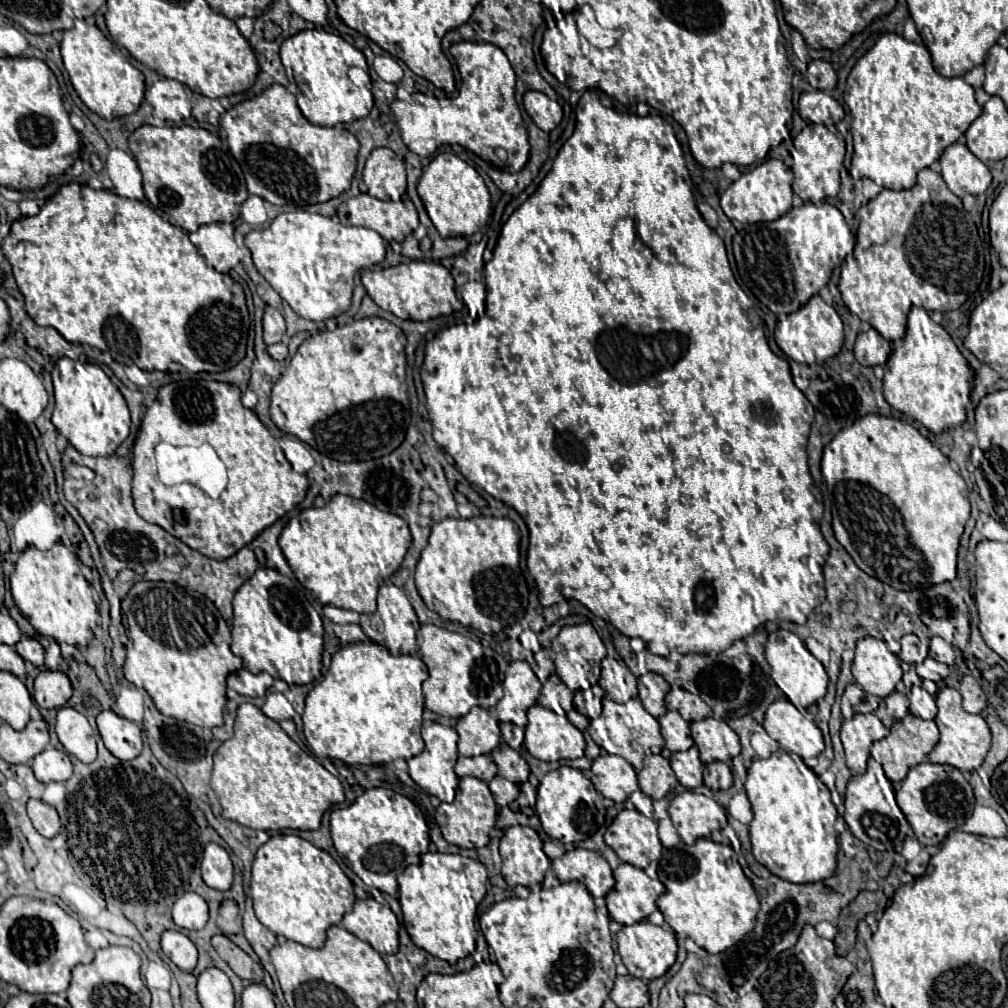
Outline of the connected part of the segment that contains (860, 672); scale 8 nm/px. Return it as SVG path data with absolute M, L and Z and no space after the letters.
M863 637L857 641L855 659L851 665L855 681L871 695L887 697L901 681L901 663L891 653L885 641L875 637Z

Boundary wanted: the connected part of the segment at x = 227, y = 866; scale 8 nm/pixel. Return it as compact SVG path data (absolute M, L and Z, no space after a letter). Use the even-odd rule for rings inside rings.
M215 843L205 847L203 863L201 863L203 881L217 891L227 891L233 885L233 865L227 851Z

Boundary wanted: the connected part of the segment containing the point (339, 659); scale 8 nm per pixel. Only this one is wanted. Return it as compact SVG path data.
M359 641L333 653L325 679L315 685L303 711L303 733L315 757L339 759L349 765L385 765L395 759L411 759L425 747L421 739L423 693L421 683L427 679L427 665L417 655L391 655L373 641Z

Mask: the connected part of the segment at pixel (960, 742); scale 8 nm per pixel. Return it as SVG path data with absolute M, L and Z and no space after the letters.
M953 687L939 689L935 695L935 703L937 703L935 723L941 731L941 739L929 753L929 761L931 763L947 763L951 767L957 767L959 771L973 771L973 769L981 767L981 763L989 751L989 743L991 743L989 727L987 727L985 719L981 715L971 715L971 713L963 711L961 695Z

